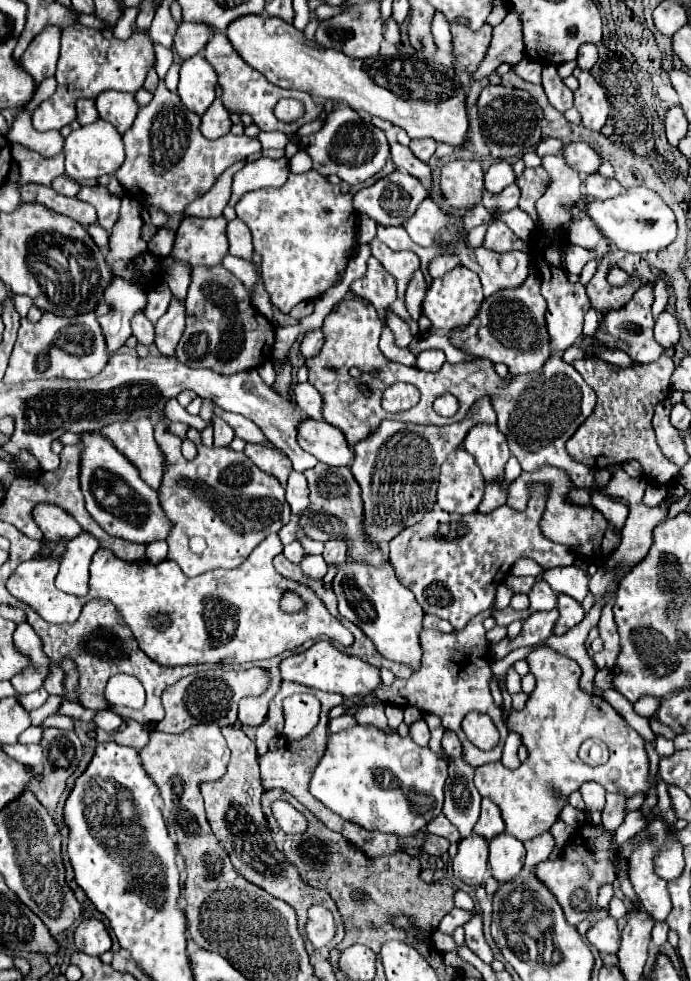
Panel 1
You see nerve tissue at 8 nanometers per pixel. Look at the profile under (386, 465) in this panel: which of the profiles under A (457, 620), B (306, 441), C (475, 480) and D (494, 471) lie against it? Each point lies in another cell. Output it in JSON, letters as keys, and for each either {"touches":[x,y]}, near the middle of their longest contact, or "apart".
{"A":{"touches":[409,526]},"B":{"touches":[353,456]},"C":{"touches":[439,473]},"D":{"touches":[472,427]}}

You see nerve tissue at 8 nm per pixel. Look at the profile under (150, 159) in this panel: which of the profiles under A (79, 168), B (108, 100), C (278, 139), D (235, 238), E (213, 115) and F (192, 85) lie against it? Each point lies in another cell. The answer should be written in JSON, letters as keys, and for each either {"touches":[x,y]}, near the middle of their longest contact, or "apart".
{"A":{"touches":[125,154]},"B":{"touches":[133,122]},"C":{"touches":[260,142]},"D":"apart","E":{"touches":[209,138]},"F":{"touches":[186,106]}}

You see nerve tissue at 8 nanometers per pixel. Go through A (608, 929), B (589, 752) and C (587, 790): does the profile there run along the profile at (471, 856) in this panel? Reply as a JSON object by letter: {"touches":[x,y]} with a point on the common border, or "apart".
{"A":"apart","B":"apart","C":"apart"}

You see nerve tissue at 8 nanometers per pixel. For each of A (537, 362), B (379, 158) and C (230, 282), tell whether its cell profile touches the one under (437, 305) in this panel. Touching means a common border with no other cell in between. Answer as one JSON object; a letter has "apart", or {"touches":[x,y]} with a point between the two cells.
{"A":{"touches":[469,320]},"B":"apart","C":"apart"}

